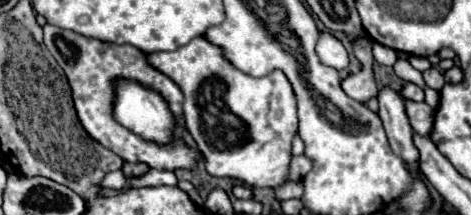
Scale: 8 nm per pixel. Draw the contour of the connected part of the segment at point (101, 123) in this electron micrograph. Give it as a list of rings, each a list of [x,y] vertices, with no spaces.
[[[51,24],[43,26],[43,34],[45,34],[47,50],[53,54],[57,64],[65,70],[65,76],[71,84],[79,122],[93,140],[97,140],[101,146],[115,152],[117,156],[121,156],[127,162],[145,162],[155,170],[177,170],[177,168],[195,166],[197,154],[185,144],[181,126],[177,128],[177,136],[181,136],[181,144],[169,144],[169,148],[157,148],[157,144],[145,144],[145,140],[141,140],[139,136],[133,136],[133,132],[129,132],[127,128],[121,128],[121,124],[117,124],[113,120],[113,86],[111,86],[111,82],[119,76],[125,76],[125,78],[137,80],[149,88],[157,88],[157,92],[161,92],[161,96],[165,96],[165,100],[169,100],[169,108],[173,108],[177,122],[181,122],[183,92],[169,76],[165,76],[163,72],[159,72],[157,68],[153,68],[147,62],[145,52],[141,52],[139,48],[129,46],[129,44],[121,46],[121,44],[113,44],[113,42],[101,42],[95,38],[87,38],[73,30],[63,30],[63,28],[57,28]]]

